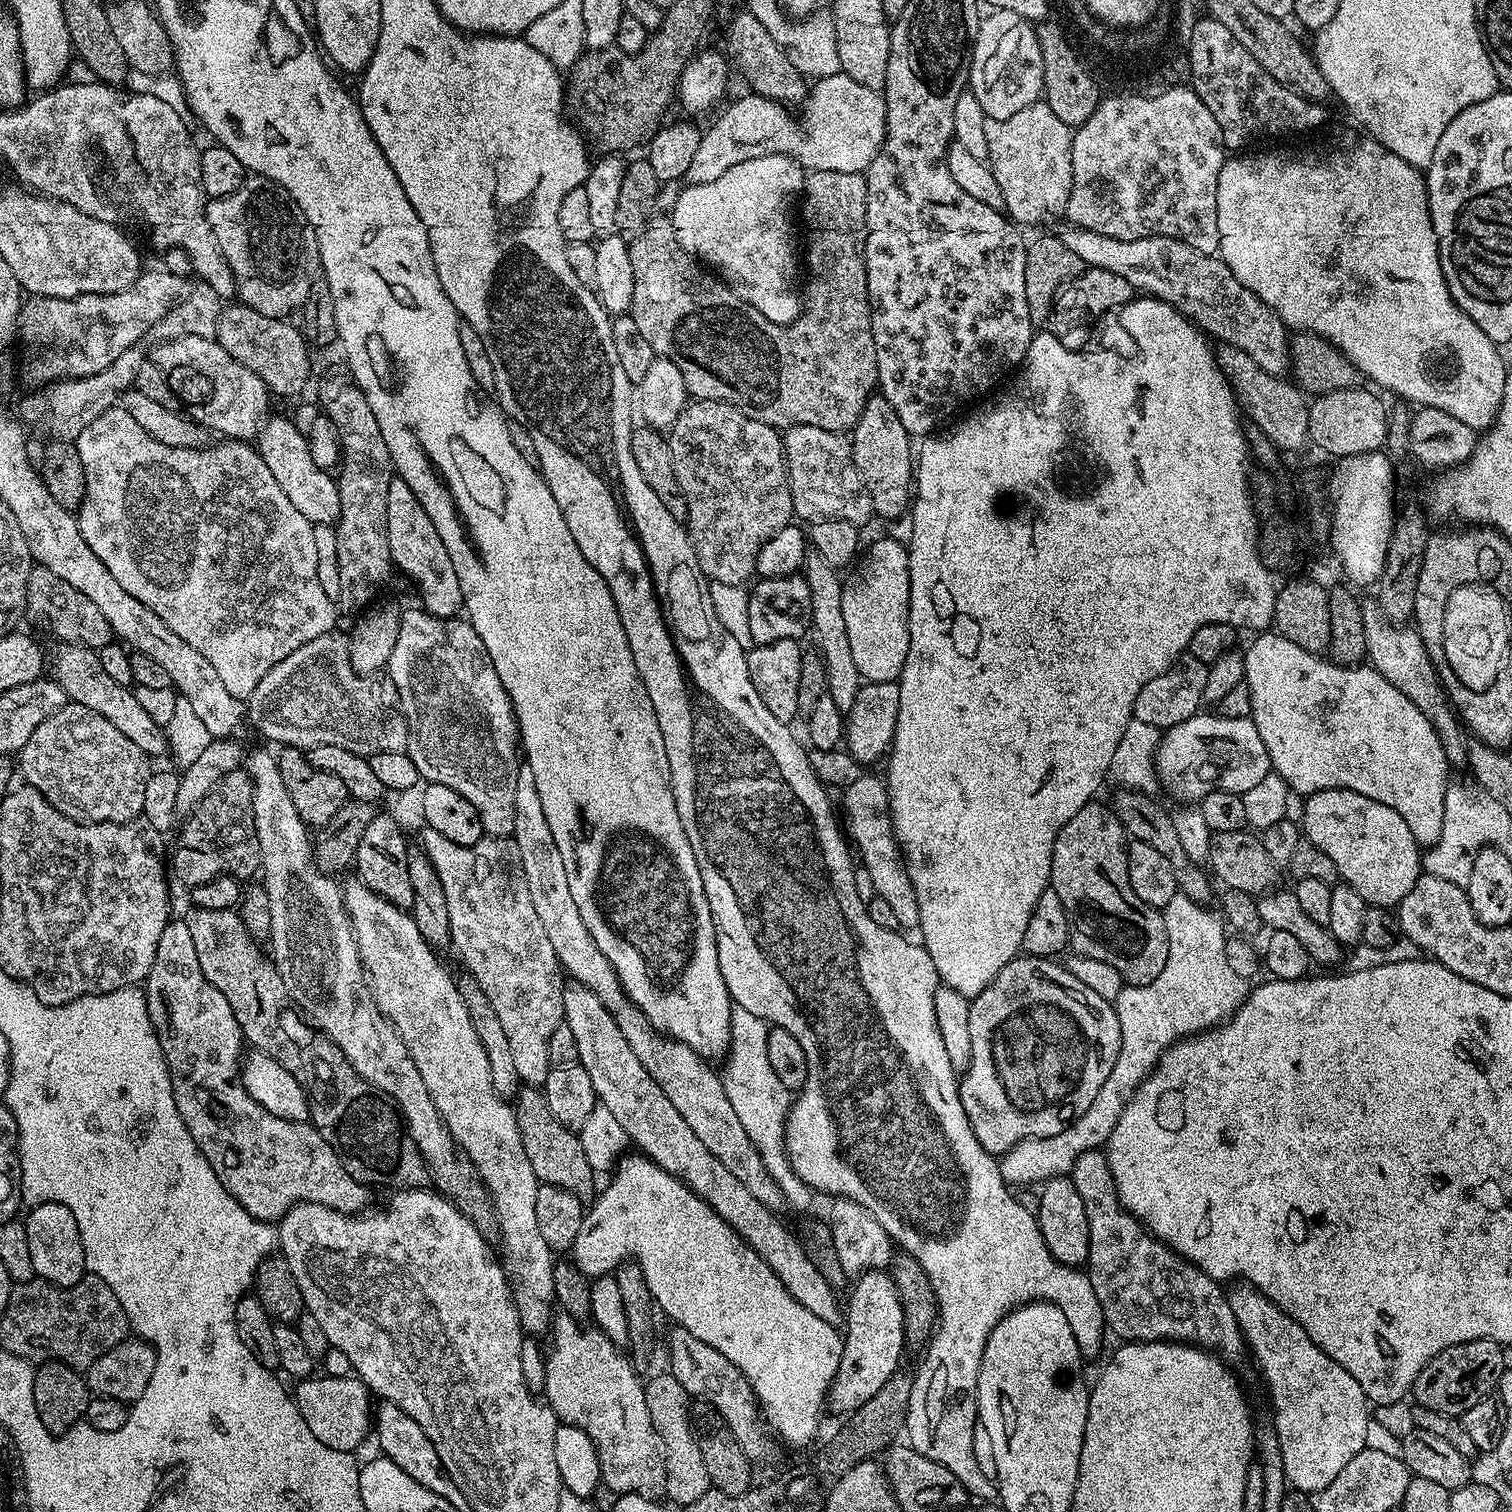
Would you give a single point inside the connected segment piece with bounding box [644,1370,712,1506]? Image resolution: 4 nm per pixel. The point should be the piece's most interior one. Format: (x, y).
(685, 1479)

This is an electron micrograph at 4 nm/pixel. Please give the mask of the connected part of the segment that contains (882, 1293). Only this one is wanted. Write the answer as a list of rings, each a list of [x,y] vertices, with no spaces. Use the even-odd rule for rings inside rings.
[[[884,1270],[862,1272],[855,1277],[852,1293],[846,1296],[846,1324],[848,1320],[848,1336],[843,1337],[844,1353],[840,1359],[838,1370],[832,1379],[832,1385],[828,1387],[826,1404],[829,1409],[836,1412],[849,1414],[859,1408],[871,1405],[872,1400],[888,1384],[888,1379],[896,1372],[900,1364],[900,1355],[906,1352],[904,1343],[904,1315],[902,1314],[902,1302],[891,1275]]]

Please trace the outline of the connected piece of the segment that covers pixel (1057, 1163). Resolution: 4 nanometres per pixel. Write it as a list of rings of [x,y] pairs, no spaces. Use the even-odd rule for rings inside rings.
[[[1184,898],[1167,904],[1162,910],[1168,935],[1166,966],[1162,966],[1162,974],[1158,974],[1154,982],[1126,986],[1118,994],[1114,1007],[1120,1027],[1120,1049],[1110,1078],[1102,1082],[1094,1102],[1090,1102],[1086,1111],[1066,1130],[1050,1138],[1018,1142],[999,1157],[1000,1173],[1007,1184],[1039,1185],[1054,1176],[1071,1173],[1072,1163],[1084,1152],[1107,1145],[1129,1098],[1151,1074],[1156,1061],[1170,1045],[1185,1036],[1207,1032],[1236,1015],[1248,996],[1250,984],[1227,965],[1226,924],[1210,908]]]

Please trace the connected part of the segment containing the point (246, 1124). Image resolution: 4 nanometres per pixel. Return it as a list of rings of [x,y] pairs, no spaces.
[[[169,919],[166,930],[162,930],[158,954],[154,954],[154,966],[150,966],[146,981],[146,995],[150,1022],[168,1064],[178,1114],[186,1122],[198,1150],[202,1150],[210,1162],[214,1174],[218,1174],[222,1186],[226,1186],[229,1194],[255,1220],[278,1222],[293,1204],[317,1204],[349,1214],[363,1213],[369,1207],[367,1204],[372,1200],[373,1189],[357,1182],[344,1169],[330,1142],[326,1142],[311,1123],[278,1118],[250,1098],[242,1079],[241,1060],[246,1052],[246,1041],[238,1026],[238,1018],[234,1018],[230,1002],[226,1002],[220,991],[210,986],[206,974],[202,974],[190,926],[183,919]]]

